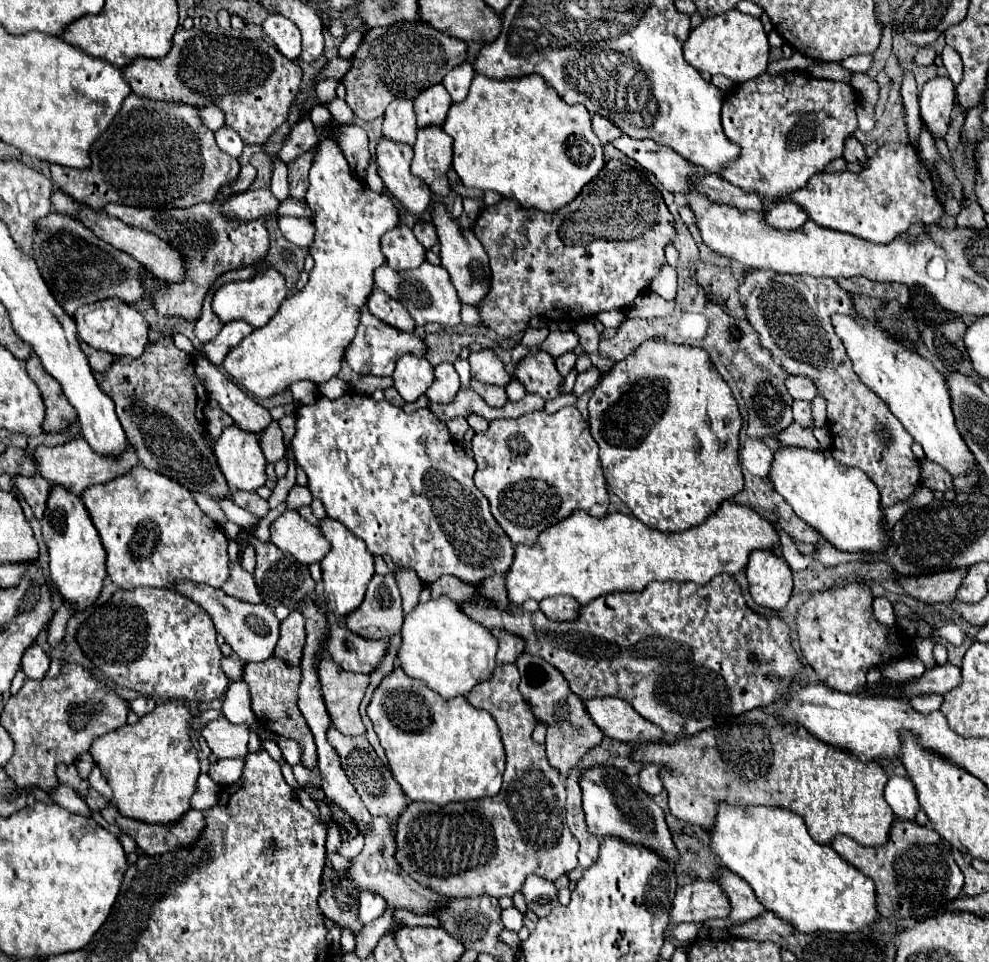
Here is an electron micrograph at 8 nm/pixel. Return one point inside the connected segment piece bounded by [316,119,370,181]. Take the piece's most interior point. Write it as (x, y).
(353, 141)

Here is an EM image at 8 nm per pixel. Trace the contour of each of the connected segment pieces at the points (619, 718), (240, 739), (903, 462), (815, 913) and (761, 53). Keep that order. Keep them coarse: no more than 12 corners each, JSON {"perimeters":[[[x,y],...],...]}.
{"perimeters":[[[624,699],[586,701],[590,719],[614,741],[664,739]],[[218,717],[202,727],[212,753],[246,757],[250,729]],[[748,269],[760,343],[828,401],[832,457],[882,507],[920,487],[914,439],[852,371],[834,279]],[[718,803],[710,851],[802,933],[860,931],[874,883],[790,809]],[[738,9],[690,33],[694,69],[744,83],[768,67],[760,19]]]}

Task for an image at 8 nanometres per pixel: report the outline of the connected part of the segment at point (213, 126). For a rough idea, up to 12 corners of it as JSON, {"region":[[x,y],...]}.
{"region":[[202,107],[200,115],[210,131],[226,125],[224,111],[218,107]]}

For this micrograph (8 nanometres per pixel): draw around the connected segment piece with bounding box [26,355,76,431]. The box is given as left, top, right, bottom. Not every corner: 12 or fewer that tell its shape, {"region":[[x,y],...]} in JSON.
{"region":[[38,357],[26,361],[30,379],[46,405],[44,431],[62,431],[76,411],[62,387],[46,375]]}

